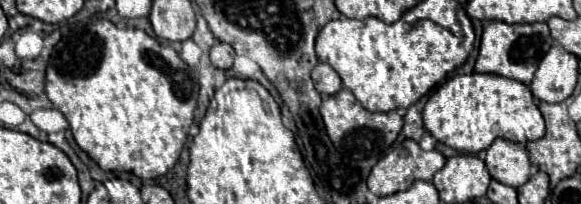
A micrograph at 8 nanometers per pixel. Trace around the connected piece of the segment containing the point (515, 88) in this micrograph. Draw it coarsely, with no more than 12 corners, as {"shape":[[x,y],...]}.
{"shape":[[499,74],[445,80],[427,132],[469,154],[529,142],[545,122],[527,84]]}

